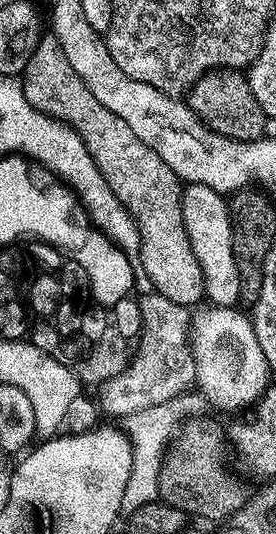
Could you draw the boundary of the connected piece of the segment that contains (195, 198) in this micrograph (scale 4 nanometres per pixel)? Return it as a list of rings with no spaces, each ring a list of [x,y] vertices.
[[[195,182],[182,187],[182,211],[184,228],[200,260],[200,272],[204,276],[204,298],[212,306],[237,307],[240,302],[240,272],[236,272],[236,256],[232,256],[232,228],[227,199],[212,188]]]

